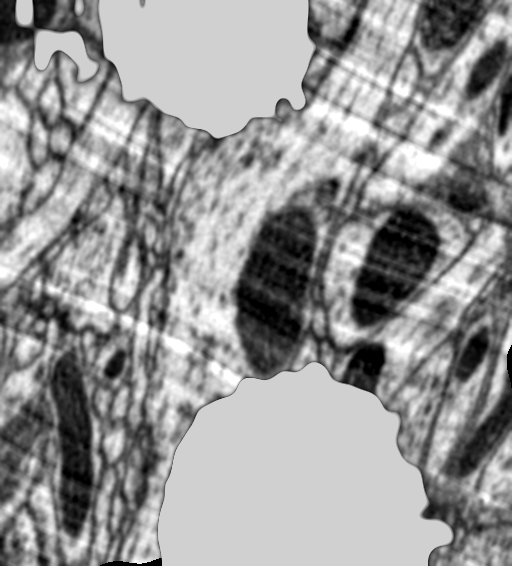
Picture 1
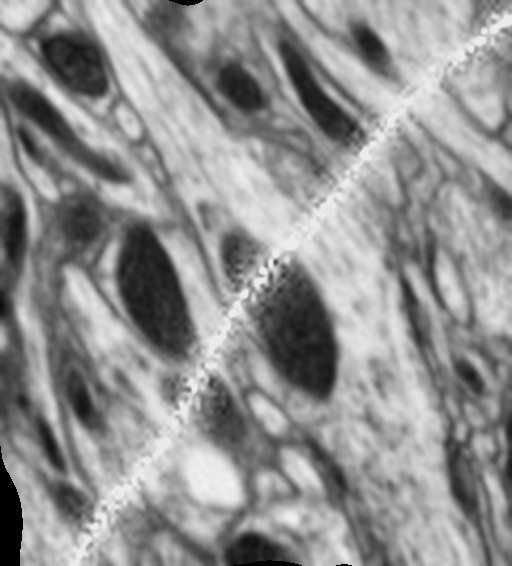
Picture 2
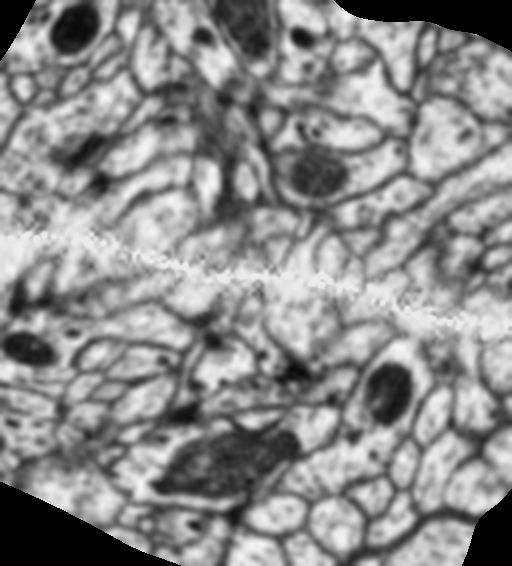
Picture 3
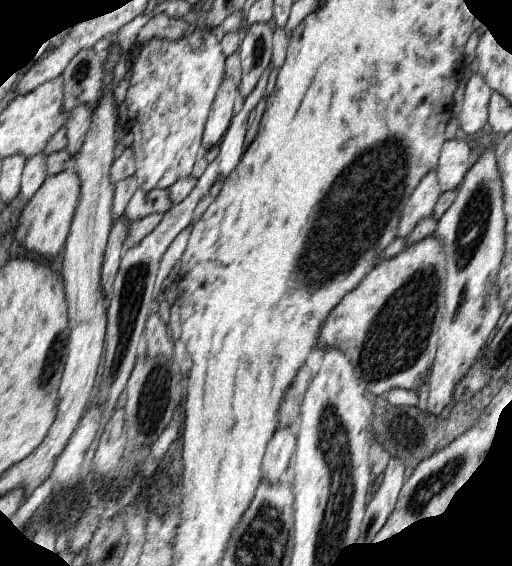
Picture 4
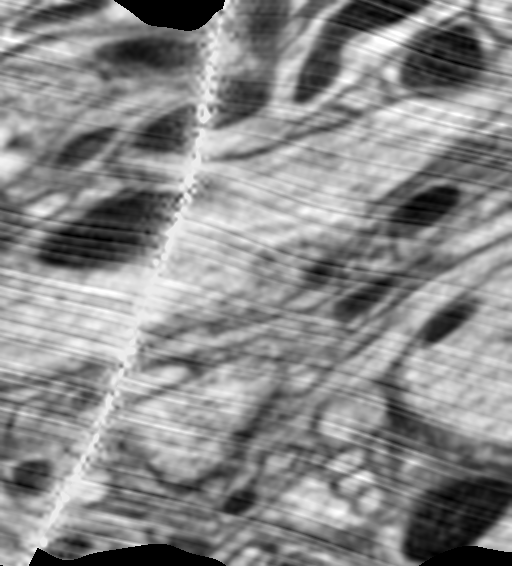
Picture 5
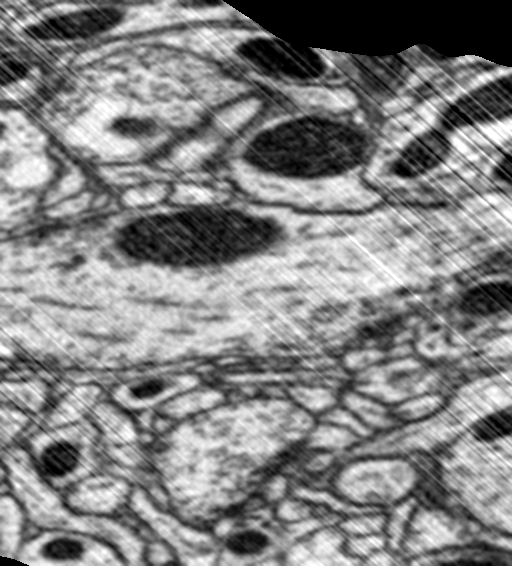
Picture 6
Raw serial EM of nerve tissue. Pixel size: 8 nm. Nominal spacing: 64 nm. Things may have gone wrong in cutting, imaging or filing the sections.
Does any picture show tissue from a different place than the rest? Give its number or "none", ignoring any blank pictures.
3

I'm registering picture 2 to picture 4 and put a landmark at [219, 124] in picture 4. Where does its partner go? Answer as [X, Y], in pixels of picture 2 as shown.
[441, 280]

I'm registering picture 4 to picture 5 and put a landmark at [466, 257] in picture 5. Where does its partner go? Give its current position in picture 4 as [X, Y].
[81, 418]

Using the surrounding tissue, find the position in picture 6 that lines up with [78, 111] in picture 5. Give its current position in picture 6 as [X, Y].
[190, 107]

